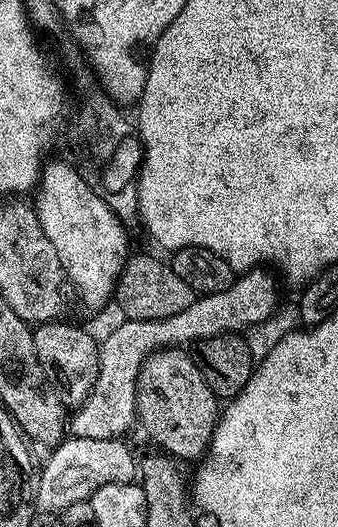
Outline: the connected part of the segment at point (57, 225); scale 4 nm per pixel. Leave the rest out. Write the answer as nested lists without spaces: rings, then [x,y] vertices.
[[[57,163],[44,170],[35,208],[37,218],[61,260],[64,276],[73,280],[89,305],[101,305],[114,296],[117,276],[131,256],[123,223],[83,179],[57,173]]]

